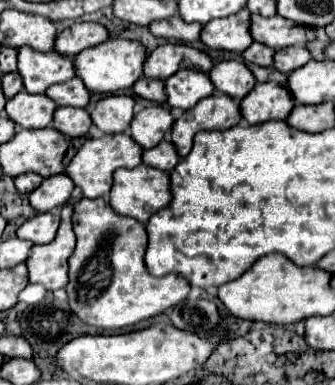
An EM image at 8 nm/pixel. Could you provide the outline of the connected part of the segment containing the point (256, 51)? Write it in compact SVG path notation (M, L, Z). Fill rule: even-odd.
M254 42L242 56L244 56L248 62L260 64L260 66L272 66L272 64L274 64L274 54L276 54L274 48L268 48L268 46L264 46L264 44Z

